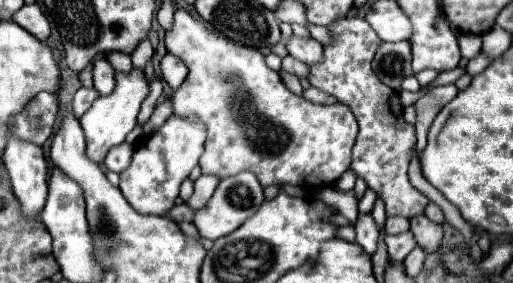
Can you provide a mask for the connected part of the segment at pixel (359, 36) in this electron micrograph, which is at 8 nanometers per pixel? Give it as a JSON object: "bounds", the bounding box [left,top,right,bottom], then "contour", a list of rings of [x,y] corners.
{"bounds":[309,16,431,220],"contour":[[[353,16],[335,20],[327,26],[327,30],[331,34],[331,44],[325,46],[321,64],[309,68],[309,82],[311,86],[347,104],[359,122],[359,136],[353,146],[351,170],[357,178],[363,178],[367,188],[371,188],[385,202],[387,216],[405,216],[407,220],[421,216],[431,200],[413,188],[407,176],[411,162],[409,152],[415,146],[415,128],[403,120],[399,92],[381,84],[371,68],[371,60],[381,44],[381,38],[365,20]]]}

